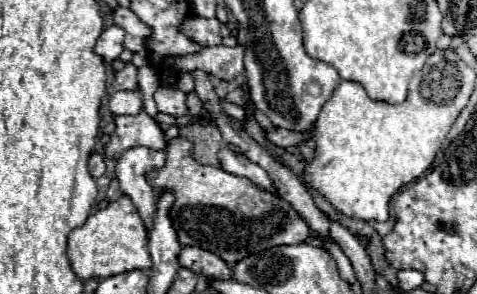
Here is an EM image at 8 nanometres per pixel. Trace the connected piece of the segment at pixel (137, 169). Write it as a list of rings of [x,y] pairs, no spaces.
[[[138,146],[126,150],[116,164],[116,178],[120,182],[120,190],[134,202],[148,234],[152,232],[154,226],[156,194],[146,182],[144,174],[162,168],[164,162],[166,162],[166,152],[154,152],[150,148]]]

